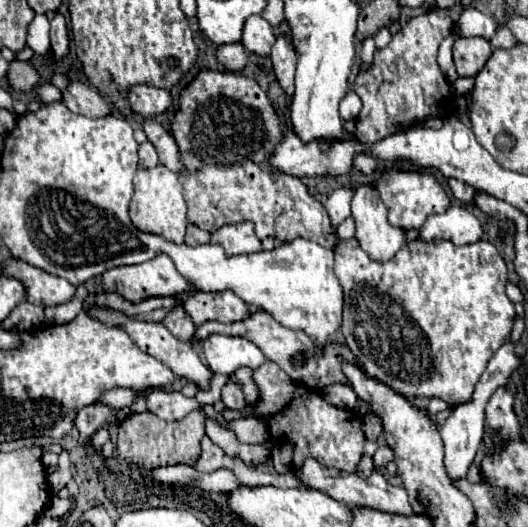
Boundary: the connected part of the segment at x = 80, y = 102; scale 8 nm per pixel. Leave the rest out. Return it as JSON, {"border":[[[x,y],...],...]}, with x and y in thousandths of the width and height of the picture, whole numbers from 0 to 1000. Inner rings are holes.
{"border":[[[134,154],[131,165],[119,173],[119,195],[150,218],[161,222],[199,222],[210,214],[210,203],[203,188],[169,157],[157,154]]]}

